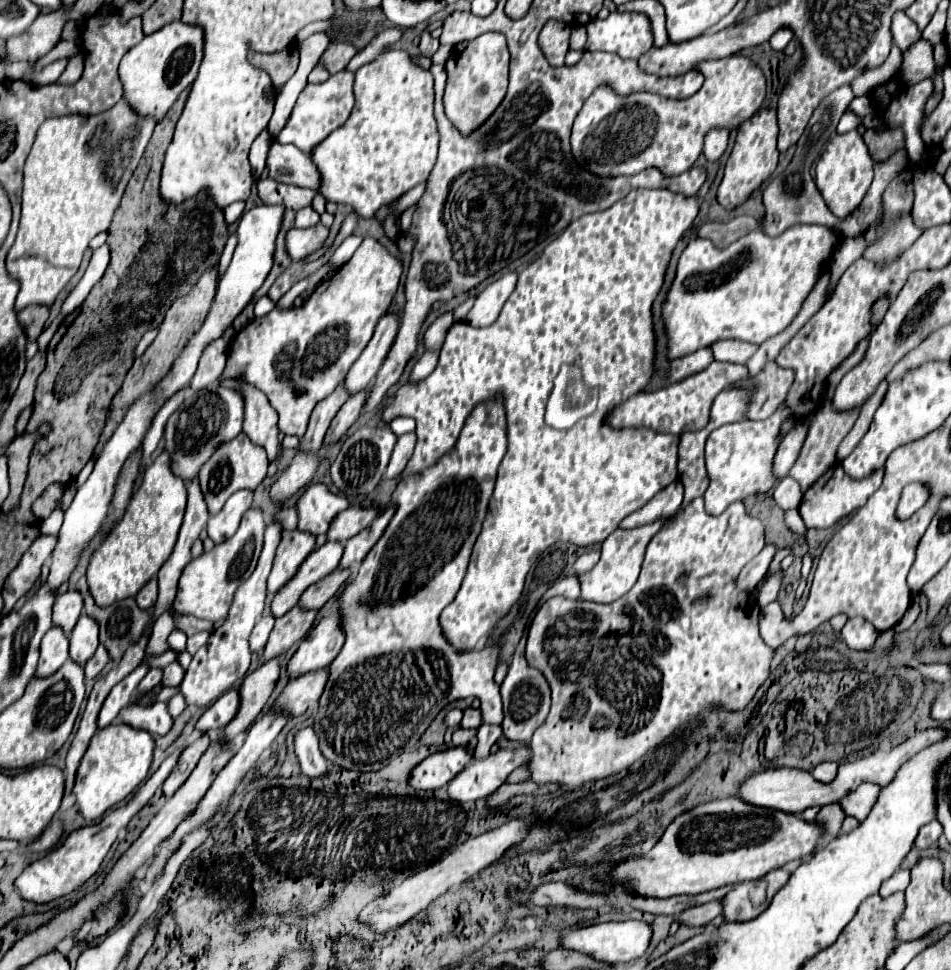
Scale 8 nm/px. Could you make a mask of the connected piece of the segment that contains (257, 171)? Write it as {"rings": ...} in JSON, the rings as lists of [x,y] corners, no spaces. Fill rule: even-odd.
{"rings":[[[266,128],[259,134],[250,148],[249,161],[255,179],[261,176],[266,167],[266,158],[270,145],[269,138],[271,138],[271,136]]]}

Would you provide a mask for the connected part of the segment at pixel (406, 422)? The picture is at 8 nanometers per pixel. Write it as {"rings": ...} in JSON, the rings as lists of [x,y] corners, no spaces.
{"rings":[[[394,418],[392,422],[390,422],[390,428],[392,428],[392,432],[396,434],[396,436],[402,436],[402,434],[406,434],[406,432],[414,432],[414,420],[412,418]]]}

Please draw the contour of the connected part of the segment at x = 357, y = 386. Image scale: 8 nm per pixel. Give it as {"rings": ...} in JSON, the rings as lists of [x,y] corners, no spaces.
{"rings":[[[386,314],[378,322],[372,340],[368,342],[368,346],[364,348],[360,358],[352,364],[352,368],[348,370],[348,376],[344,378],[344,386],[348,388],[350,396],[366,390],[372,384],[376,372],[380,370],[394,338],[396,338],[396,334],[398,334],[398,318]]]}

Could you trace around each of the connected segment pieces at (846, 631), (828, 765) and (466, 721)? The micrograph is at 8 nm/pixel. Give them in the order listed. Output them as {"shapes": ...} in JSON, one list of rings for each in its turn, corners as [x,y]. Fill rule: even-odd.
{"shapes":[[[[848,618],[840,634],[842,634],[842,640],[848,644],[848,648],[860,650],[860,652],[868,650],[878,636],[876,628],[872,628],[872,624],[868,624],[864,618]]],[[[822,762],[810,774],[820,782],[830,782],[836,776],[836,768],[838,768],[836,762]]],[[[466,708],[464,710],[464,716],[462,716],[462,728],[478,728],[482,724],[480,720],[480,710],[474,710],[474,708]]]]}

